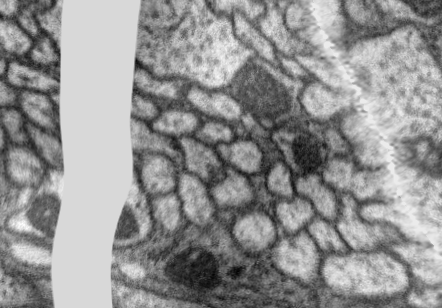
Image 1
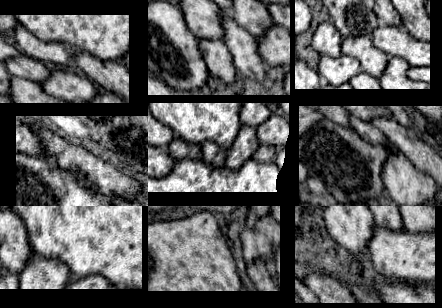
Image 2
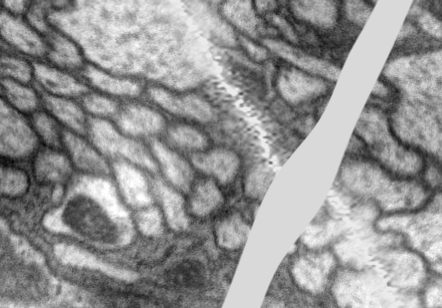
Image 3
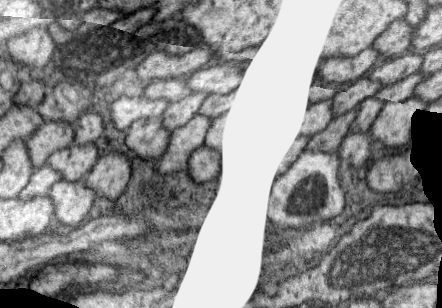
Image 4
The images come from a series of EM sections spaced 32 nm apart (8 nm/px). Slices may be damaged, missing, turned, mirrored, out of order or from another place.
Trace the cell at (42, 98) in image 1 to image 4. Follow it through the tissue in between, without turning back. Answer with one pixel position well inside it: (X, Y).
(395, 94)

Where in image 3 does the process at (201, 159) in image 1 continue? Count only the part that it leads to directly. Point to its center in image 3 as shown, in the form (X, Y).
(176, 169)

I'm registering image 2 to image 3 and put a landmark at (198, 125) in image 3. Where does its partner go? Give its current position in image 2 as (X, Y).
(123, 97)

